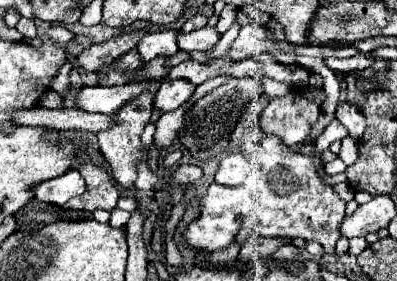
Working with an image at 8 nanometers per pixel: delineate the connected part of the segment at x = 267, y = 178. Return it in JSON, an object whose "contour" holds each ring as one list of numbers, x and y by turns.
{"contour":[[249,103,243,110,242,120,245,133,243,134,243,142,235,141,237,149,229,154,245,155,245,164,241,168,241,184,229,186,229,188,239,188,239,208,241,214,246,216,243,219,241,228,235,237,235,242,244,243,244,241,255,232,259,236,279,236,279,238,303,238,303,240,317,240,327,254,333,254,335,250,335,242,341,238,339,226,341,220,345,218,345,202,339,198,339,194,329,188,327,184,323,184,315,172,315,164,309,156,291,152,289,146,281,144,281,140,277,140,277,136,269,136,262,131,259,123,260,108,249,108]]}

